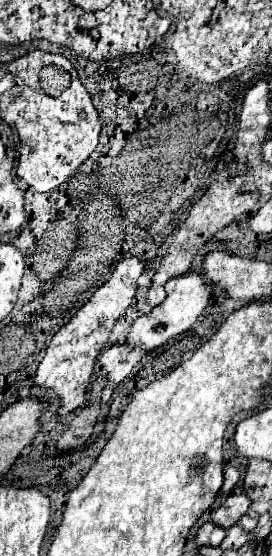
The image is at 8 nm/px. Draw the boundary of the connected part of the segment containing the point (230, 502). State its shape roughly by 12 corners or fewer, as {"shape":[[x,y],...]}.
{"shape":[[230,495],[212,511],[212,521],[230,529],[246,515],[248,495]]}

